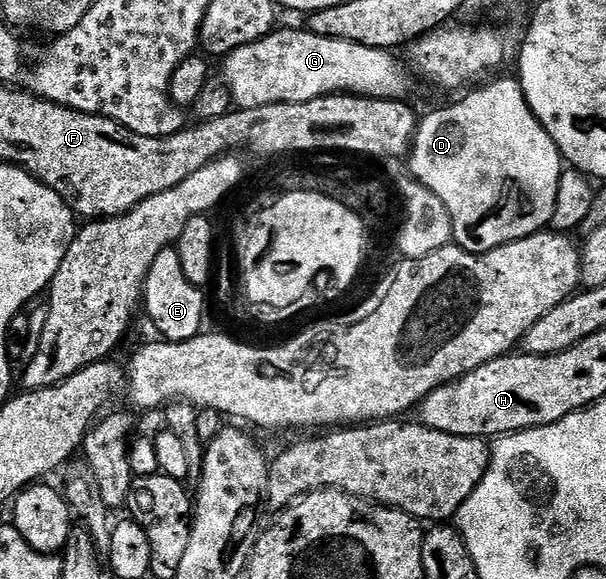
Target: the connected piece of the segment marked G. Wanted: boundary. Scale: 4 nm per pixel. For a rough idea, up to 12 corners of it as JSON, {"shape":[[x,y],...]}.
{"shape":[[273,29],[223,56],[240,109],[404,99],[392,51]]}

